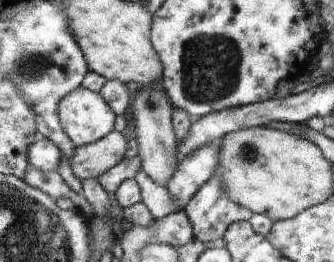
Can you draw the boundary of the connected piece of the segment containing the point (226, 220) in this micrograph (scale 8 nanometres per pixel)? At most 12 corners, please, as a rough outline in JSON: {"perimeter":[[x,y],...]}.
{"perimeter":[[214,177],[183,210],[195,240],[222,240],[250,209],[228,200]]}

